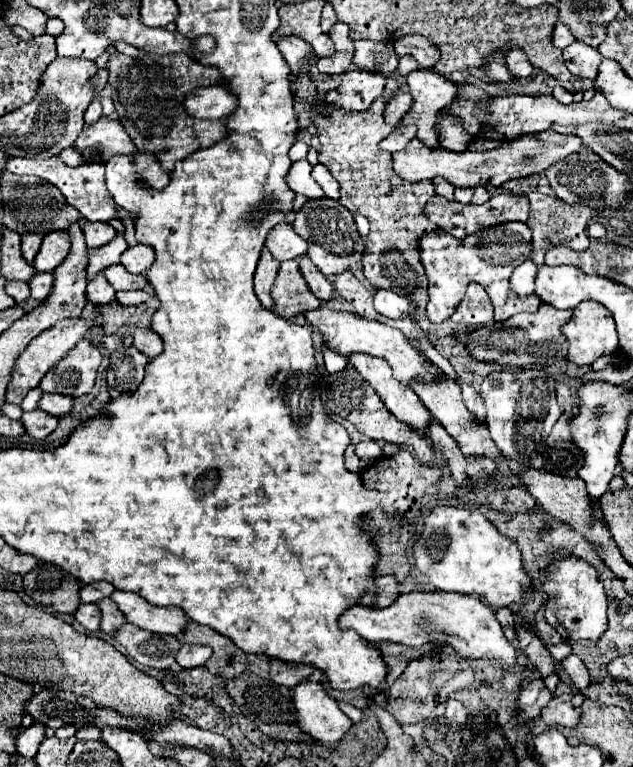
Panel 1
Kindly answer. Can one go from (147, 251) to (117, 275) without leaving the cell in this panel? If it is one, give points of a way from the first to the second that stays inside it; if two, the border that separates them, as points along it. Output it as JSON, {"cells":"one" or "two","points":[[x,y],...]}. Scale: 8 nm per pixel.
{"cells":"two","points":[[120,263],[125,267],[125,270],[127,270],[127,272],[131,272],[131,274],[145,275]]}

